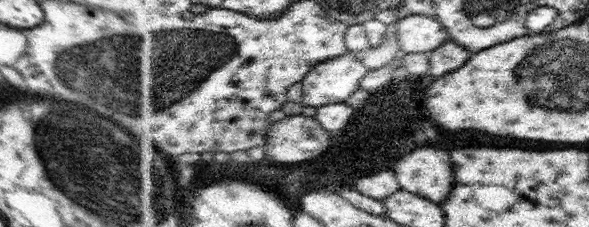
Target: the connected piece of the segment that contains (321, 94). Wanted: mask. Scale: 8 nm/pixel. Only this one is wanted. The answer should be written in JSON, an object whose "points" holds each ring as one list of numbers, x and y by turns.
{"points":[[355,51,329,59,315,67,302,82,303,104,317,109,335,103,345,103,371,72,362,60,355,58]]}

